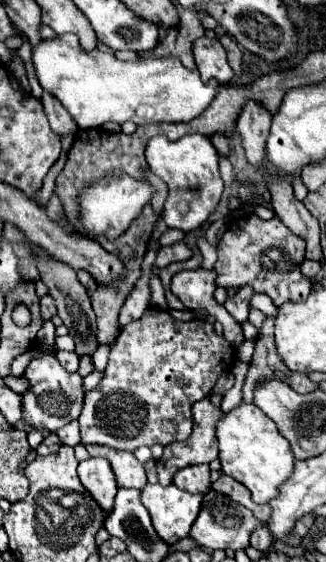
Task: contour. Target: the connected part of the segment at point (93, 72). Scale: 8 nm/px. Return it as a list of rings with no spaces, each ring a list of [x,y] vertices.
[[[72,33],[54,35],[52,39],[42,39],[32,49],[32,65],[42,89],[50,91],[72,115],[80,129],[96,129],[108,121],[126,123],[132,121],[136,125],[148,123],[188,123],[196,115],[200,115],[208,103],[214,99],[218,91],[218,83],[202,83],[198,71],[188,71],[180,59],[142,59],[138,63],[120,61],[112,53],[102,53],[98,49],[86,53],[78,45],[78,37]]]

